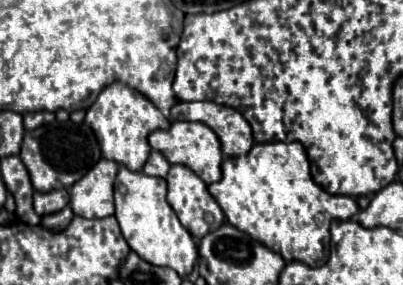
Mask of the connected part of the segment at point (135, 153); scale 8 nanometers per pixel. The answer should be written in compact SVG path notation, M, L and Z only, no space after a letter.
M120 81L108 85L98 95L98 99L86 111L84 121L96 133L102 155L106 159L112 159L112 161L128 167L130 171L140 171L144 167L148 153L150 153L148 139L146 139L150 135L150 131L168 129L168 125L170 125L170 121L160 113L160 109L152 101L148 101L142 93L138 93L136 89L132 89Z

